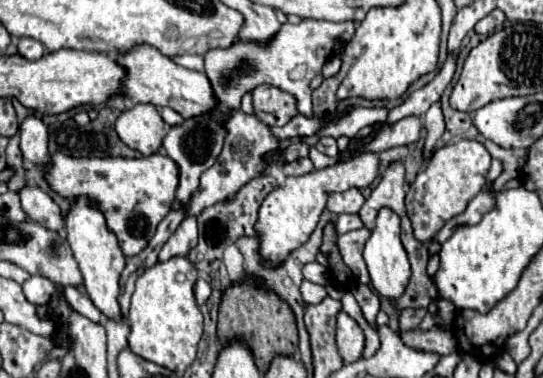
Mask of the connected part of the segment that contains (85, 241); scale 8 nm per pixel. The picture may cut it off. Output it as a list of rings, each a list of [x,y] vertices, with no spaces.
[[[78,197],[72,203],[72,209],[66,217],[66,229],[68,229],[68,243],[72,247],[74,259],[80,265],[80,271],[84,275],[84,287],[96,309],[100,309],[102,315],[108,319],[120,319],[120,303],[118,303],[118,293],[120,293],[120,275],[122,269],[126,267],[126,257],[114,237],[114,233],[108,231],[104,215],[90,205],[86,197]]]

